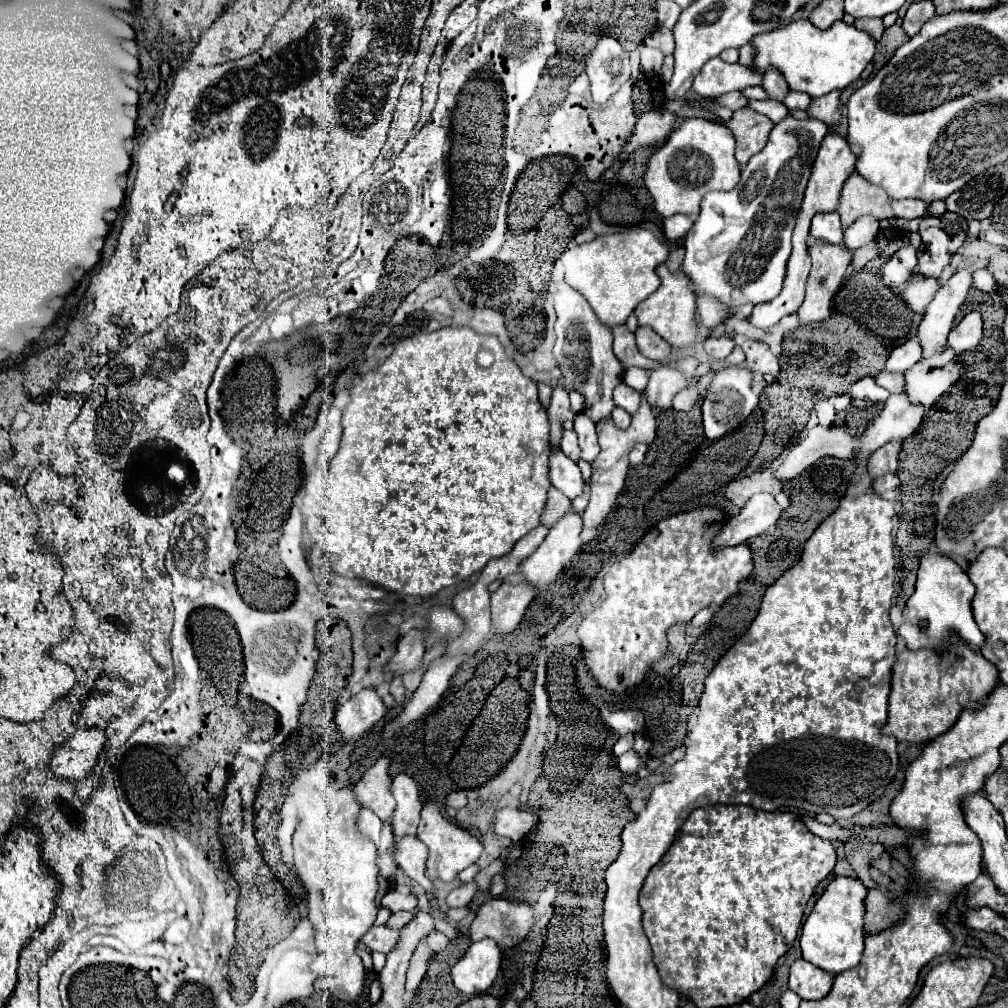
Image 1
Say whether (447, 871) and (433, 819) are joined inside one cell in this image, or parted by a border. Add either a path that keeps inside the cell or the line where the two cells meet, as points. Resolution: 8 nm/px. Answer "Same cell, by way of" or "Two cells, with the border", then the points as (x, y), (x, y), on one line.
Same cell, by way of (447, 860)

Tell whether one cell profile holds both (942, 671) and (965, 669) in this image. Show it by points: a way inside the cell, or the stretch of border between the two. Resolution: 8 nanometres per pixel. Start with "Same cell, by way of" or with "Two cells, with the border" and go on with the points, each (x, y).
Same cell, by way of (954, 668)

